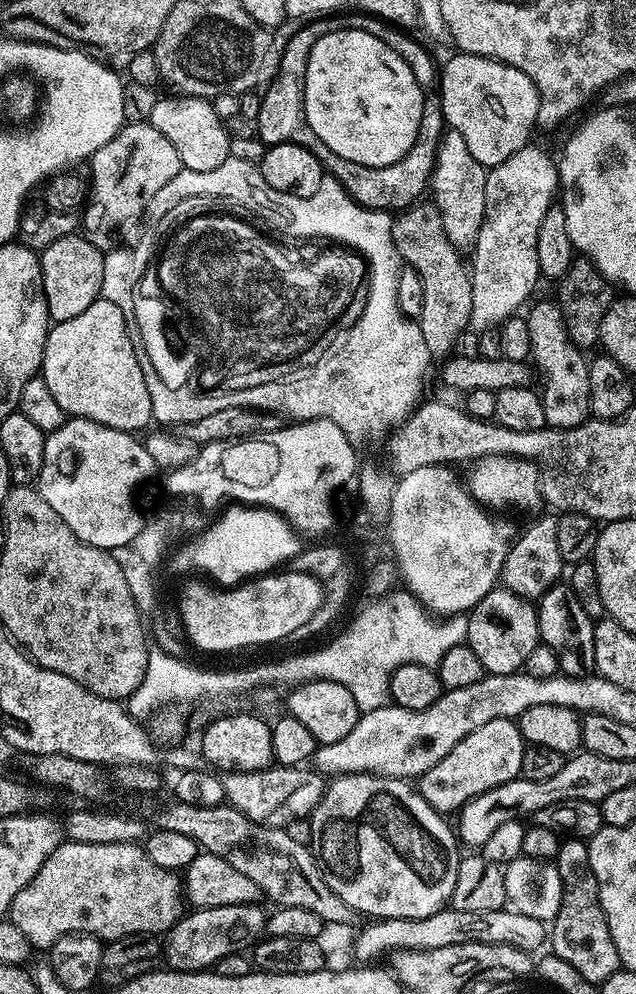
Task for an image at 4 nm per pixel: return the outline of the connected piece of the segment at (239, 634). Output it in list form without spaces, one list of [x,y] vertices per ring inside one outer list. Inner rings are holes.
[[[282,571],[257,575],[233,587],[190,581],[180,592],[180,620],[193,646],[204,652],[232,652],[235,648],[252,648],[255,644],[287,641],[298,626],[310,620],[323,592],[321,581],[310,574]]]

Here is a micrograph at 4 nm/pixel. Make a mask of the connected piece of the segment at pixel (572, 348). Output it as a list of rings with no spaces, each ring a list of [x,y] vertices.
[[[552,299],[540,300],[534,304],[527,309],[526,319],[530,326],[531,359],[539,371],[540,368],[544,371],[545,376],[540,401],[542,410],[546,410],[546,425],[549,428],[573,428],[589,419],[592,410],[588,381],[589,361],[584,360],[585,353],[568,337],[559,303]]]

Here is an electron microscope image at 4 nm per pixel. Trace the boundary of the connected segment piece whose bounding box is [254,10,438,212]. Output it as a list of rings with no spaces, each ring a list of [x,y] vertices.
[[[352,10],[347,14],[322,16],[319,20],[301,23],[297,28],[300,29],[285,44],[283,41],[276,75],[268,81],[263,89],[258,118],[254,121],[255,135],[266,146],[297,144],[310,150],[310,154],[314,154],[320,159],[325,173],[336,179],[346,189],[348,196],[364,208],[369,208],[372,211],[400,212],[411,207],[424,194],[422,189],[394,188],[394,168],[392,170],[388,170],[388,166],[371,168],[362,166],[358,162],[350,162],[346,158],[342,158],[342,154],[334,154],[334,150],[330,150],[330,146],[326,146],[326,142],[322,142],[322,138],[318,138],[318,134],[314,134],[314,130],[310,130],[304,117],[306,62],[310,62],[310,50],[314,50],[314,42],[318,42],[318,38],[322,38],[322,34],[349,28],[350,30],[366,30],[366,34],[374,34],[374,38],[386,42],[386,46],[390,46],[390,50],[394,50],[394,54],[398,54],[398,58],[402,58],[402,62],[406,62],[406,66],[410,66],[414,78],[425,90],[431,89],[431,84],[433,87],[437,83],[438,64],[432,61],[431,54],[405,29],[397,28],[394,24],[388,24],[376,16],[367,15],[359,10]]]

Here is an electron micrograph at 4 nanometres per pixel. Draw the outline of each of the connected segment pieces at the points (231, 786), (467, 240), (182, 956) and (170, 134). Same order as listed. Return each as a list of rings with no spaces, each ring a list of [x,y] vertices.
[[[273,766],[257,772],[229,772],[223,777],[224,798],[250,822],[267,828],[285,828],[295,820],[307,820],[324,796],[326,780],[308,766],[281,768]]]
[[[451,130],[445,131],[440,139],[436,165],[432,171],[430,200],[436,205],[438,214],[442,214],[442,226],[446,230],[446,238],[450,238],[450,242],[457,250],[471,250],[476,247],[478,230],[482,230],[486,214],[488,174],[489,169],[483,168],[478,158],[470,154],[462,134]]]
[[[259,903],[235,904],[189,911],[163,937],[163,963],[174,972],[203,972],[226,958],[226,954],[251,949],[266,932],[266,912],[260,907]]]
[[[183,94],[161,95],[154,102],[154,114],[150,123],[154,130],[159,130],[178,150],[178,158],[183,167],[190,170],[215,170],[222,166],[231,150],[230,137],[224,128],[224,121],[214,114],[211,99],[203,96]]]

